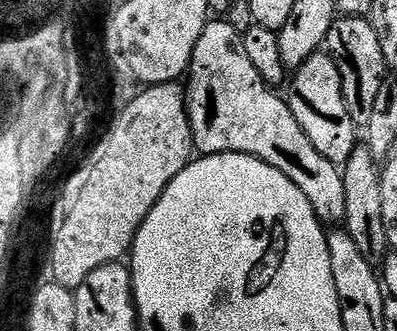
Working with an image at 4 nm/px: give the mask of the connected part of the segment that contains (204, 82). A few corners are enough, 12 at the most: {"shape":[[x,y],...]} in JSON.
{"shape":[[208,21],[185,75],[203,156],[248,154],[289,176],[320,222],[346,216],[342,169],[286,97]]}

